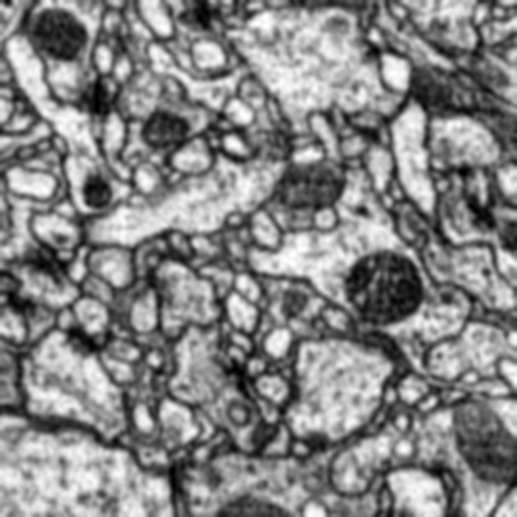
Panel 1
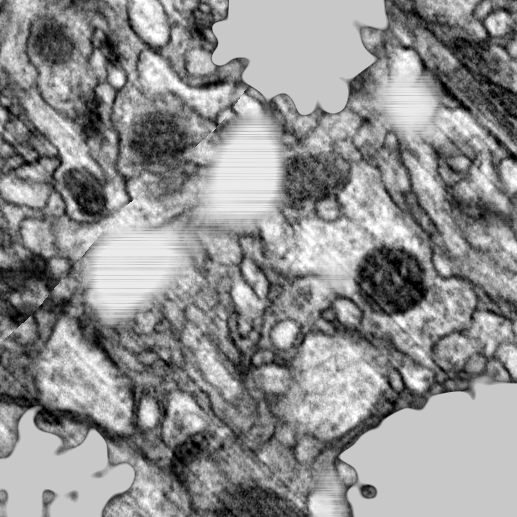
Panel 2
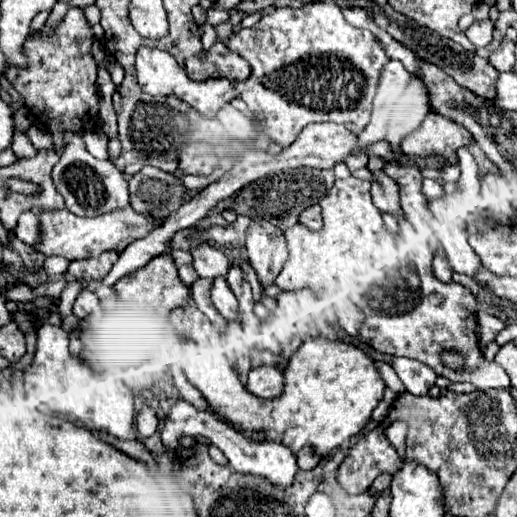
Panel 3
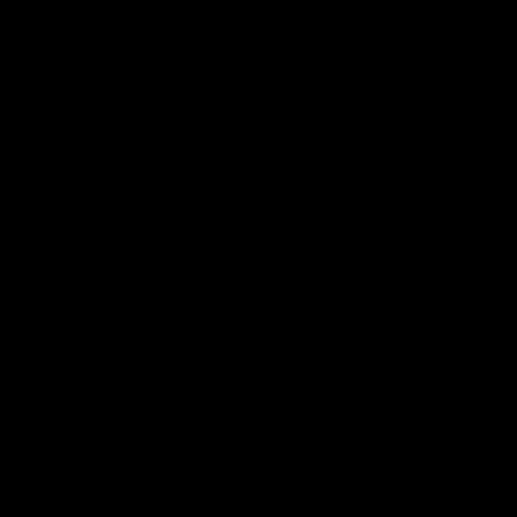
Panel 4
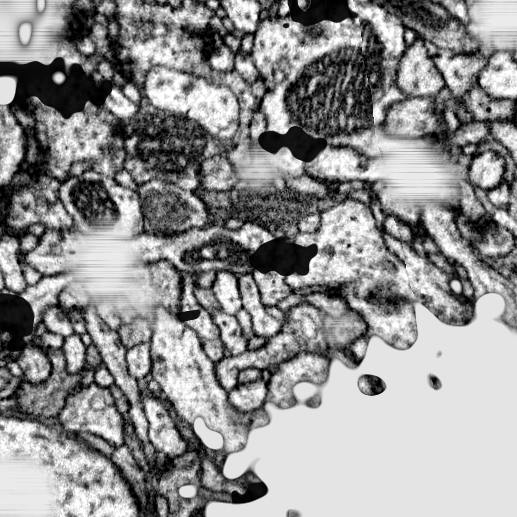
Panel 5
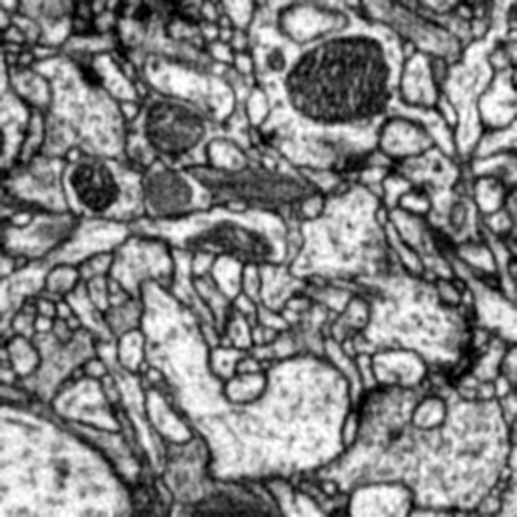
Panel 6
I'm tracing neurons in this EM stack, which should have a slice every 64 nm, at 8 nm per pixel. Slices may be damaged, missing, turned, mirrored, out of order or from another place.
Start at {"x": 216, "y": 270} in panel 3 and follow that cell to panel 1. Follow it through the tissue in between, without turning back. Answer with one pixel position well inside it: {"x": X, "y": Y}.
{"x": 203, "y": 246}

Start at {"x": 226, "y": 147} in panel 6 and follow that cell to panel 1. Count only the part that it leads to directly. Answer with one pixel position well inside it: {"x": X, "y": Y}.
{"x": 194, "y": 157}

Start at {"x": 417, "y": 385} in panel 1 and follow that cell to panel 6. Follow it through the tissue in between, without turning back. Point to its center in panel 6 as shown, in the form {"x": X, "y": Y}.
{"x": 390, "y": 368}

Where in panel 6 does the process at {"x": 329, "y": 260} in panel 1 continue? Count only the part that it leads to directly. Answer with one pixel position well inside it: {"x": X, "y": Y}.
{"x": 406, "y": 312}

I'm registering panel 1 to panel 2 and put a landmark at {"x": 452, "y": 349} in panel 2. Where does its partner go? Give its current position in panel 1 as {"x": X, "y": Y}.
{"x": 445, "y": 357}

